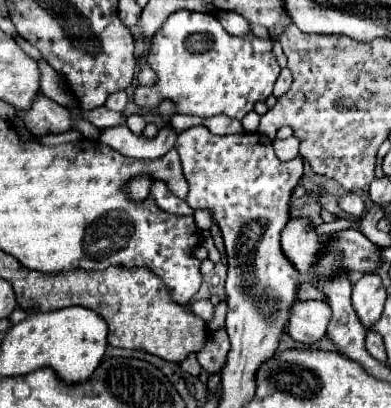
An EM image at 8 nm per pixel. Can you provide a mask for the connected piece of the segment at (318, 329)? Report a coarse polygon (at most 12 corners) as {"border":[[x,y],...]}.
{"border":[[295,301],[287,335],[301,343],[325,337],[329,305]]}

